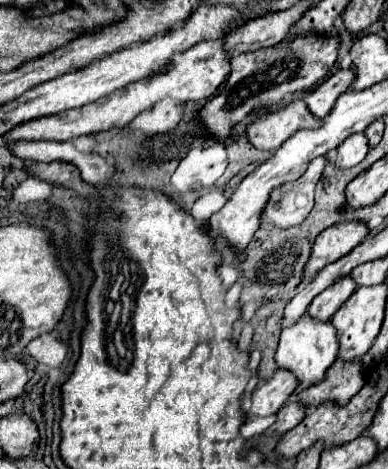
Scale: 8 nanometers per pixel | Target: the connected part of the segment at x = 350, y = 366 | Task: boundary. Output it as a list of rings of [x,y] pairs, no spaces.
[[[337,358],[335,364],[331,364],[331,370],[325,374],[325,378],[315,386],[301,390],[297,400],[305,404],[309,410],[313,410],[327,400],[345,404],[361,388],[363,388],[363,362]]]

